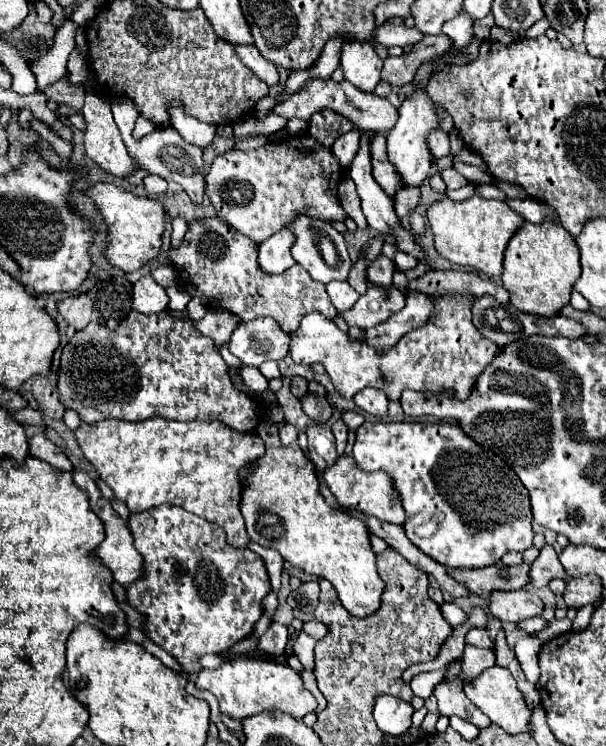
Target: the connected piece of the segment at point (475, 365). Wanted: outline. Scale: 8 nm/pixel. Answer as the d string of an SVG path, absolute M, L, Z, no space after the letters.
M432 297L432 301L438 313L432 315L424 327L406 333L384 355L366 343L350 341L348 335L334 325L334 321L322 317L320 313L308 313L300 327L290 335L290 355L300 365L310 367L314 363L322 363L336 391L346 399L354 397L364 387L384 389L392 401L398 401L404 389L440 391L456 387L456 397L466 399L476 383L476 377L500 353L500 347L484 339L472 325L470 307L474 297Z

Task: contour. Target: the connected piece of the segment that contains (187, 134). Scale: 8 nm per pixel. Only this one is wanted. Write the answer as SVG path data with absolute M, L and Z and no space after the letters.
M168 101L168 119L170 125L192 145L208 147L216 135L216 127L198 121L196 117L190 117L184 113L184 107L178 101Z

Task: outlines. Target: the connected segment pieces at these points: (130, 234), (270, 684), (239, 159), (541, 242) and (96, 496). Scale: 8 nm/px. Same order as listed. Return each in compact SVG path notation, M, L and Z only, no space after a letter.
M96 183L86 191L86 195L96 203L108 225L108 247L104 257L110 265L120 271L134 271L140 269L146 261L158 257L158 249L162 245L160 237L164 231L164 207L158 201L136 197L130 191L110 183Z
M236 657L230 663L220 665L218 669L202 669L200 673L196 673L194 683L198 689L210 691L218 699L220 713L238 721L272 709L280 709L294 719L302 719L318 705L314 695L304 687L300 673L296 673L288 665L280 665L264 657Z
M304 133L300 137L286 137L276 143L268 143L266 147L260 149L250 149L250 151L230 149L218 155L206 175L208 183L206 195L220 219L224 219L238 233L250 237L256 245L260 245L264 239L280 231L298 213L306 213L322 221L342 221L346 217L346 211L342 209L336 191L340 177L342 177L342 167L334 159L332 151L324 149L308 133Z
M524 221L510 239L502 265L502 285L508 289L512 305L524 313L556 315L564 305L568 305L572 285L580 277L578 253L574 237L560 223Z
M76 469L72 475L74 475L74 483L76 483L82 491L88 493L90 509L92 509L94 513L98 513L98 517L100 517L102 523L104 523L106 537L104 537L104 541L94 549L94 557L96 557L104 567L108 567L108 569L112 571L112 577L114 577L116 583L120 583L120 585L132 583L136 577L142 575L142 557L140 557L140 553L136 553L136 549L134 549L134 545L132 545L132 535L130 535L130 531L128 531L124 519L120 519L118 513L110 507L110 501L100 495L100 491L98 491L98 487L96 487L96 481L94 481L88 473Z

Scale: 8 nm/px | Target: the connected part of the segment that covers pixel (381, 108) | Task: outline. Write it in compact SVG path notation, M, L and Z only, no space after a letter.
M330 79L308 81L304 85L304 89L300 89L296 95L292 95L292 99L288 97L282 105L274 107L272 113L282 115L286 119L300 117L300 119L308 121L312 117L312 113L316 113L320 109L332 109L332 111L344 115L348 121L352 121L358 129L374 129L376 133L388 133L388 129L392 129L392 125L396 125L396 107L388 99L382 99L374 93L362 93L354 85L348 85L348 81L334 83Z

